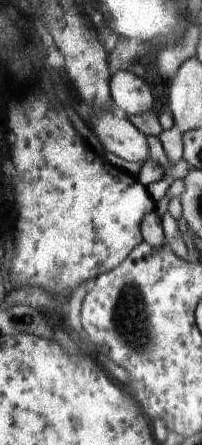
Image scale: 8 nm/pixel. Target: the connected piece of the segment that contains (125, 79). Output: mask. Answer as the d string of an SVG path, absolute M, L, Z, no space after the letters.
M118 71L110 79L110 91L115 110L125 117L149 115L154 110L150 87L130 71Z

